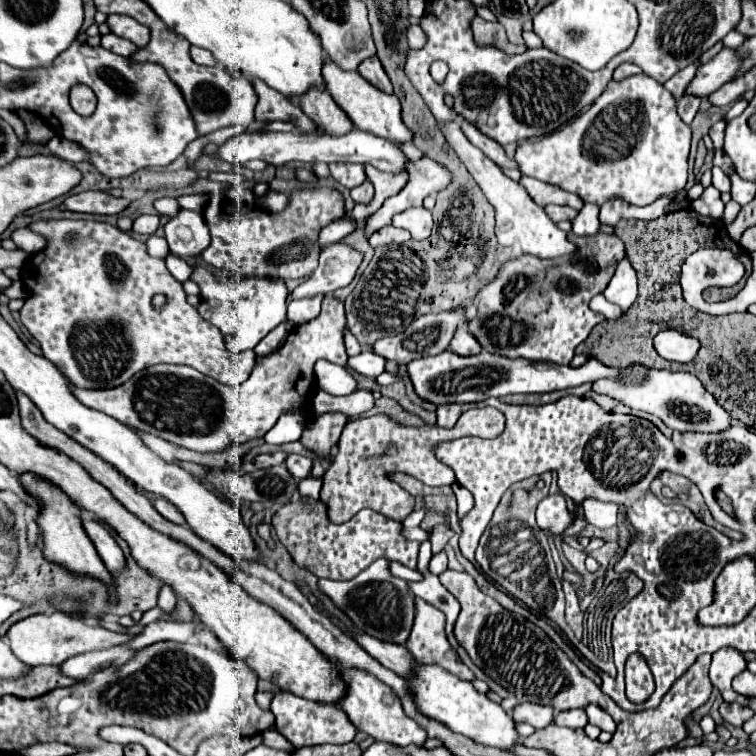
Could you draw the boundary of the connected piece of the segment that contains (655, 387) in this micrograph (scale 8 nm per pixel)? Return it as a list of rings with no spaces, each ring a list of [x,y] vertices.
[[[652,369],[648,375],[648,381],[644,385],[618,385],[608,379],[598,379],[602,385],[596,387],[596,393],[606,393],[624,405],[632,409],[642,409],[648,411],[656,417],[660,417],[670,429],[678,431],[698,431],[698,433],[716,433],[716,431],[726,431],[732,425],[730,413],[710,395],[700,379],[692,373],[682,373],[682,371],[658,371]]]

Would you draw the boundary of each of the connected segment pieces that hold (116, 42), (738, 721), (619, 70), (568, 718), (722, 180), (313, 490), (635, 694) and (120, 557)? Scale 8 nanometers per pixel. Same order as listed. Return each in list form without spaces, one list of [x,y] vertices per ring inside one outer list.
[[[108,33],[108,35],[102,35],[102,47],[116,53],[116,55],[122,55],[122,57],[130,57],[134,51],[136,51],[136,45],[114,35],[114,33]]]
[[[726,701],[720,705],[718,711],[720,711],[722,719],[734,727],[742,727],[754,715],[754,711],[750,707],[742,707],[738,703],[726,703]]]
[[[622,63],[614,71],[614,79],[624,79],[624,77],[630,77],[630,75],[636,75],[636,73],[642,73],[642,69],[636,67],[636,65],[630,65],[630,63]]]
[[[570,709],[570,711],[560,711],[554,715],[554,723],[562,725],[562,727],[570,727],[570,729],[578,729],[584,727],[588,723],[588,717],[584,713],[584,709]]]
[[[712,167],[712,185],[718,191],[728,191],[730,189],[730,179],[728,179],[728,175],[720,167]]]
[[[304,479],[302,485],[298,485],[298,491],[300,491],[300,497],[310,497],[310,499],[318,499],[318,491],[322,487],[322,479]]]
[[[640,653],[626,659],[626,695],[632,703],[644,703],[654,693],[654,677]]]
[[[90,511],[82,513],[82,523],[84,523],[86,533],[94,541],[94,547],[98,549],[98,555],[104,561],[104,565],[108,567],[108,571],[110,573],[126,571],[128,569],[126,567],[126,557],[124,557],[122,549],[118,547],[118,543],[112,539],[112,535],[102,527],[102,523]]]

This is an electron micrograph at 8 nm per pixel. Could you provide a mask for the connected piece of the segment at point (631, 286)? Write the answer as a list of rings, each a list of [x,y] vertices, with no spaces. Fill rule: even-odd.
[[[622,259],[610,285],[604,289],[604,297],[610,303],[616,303],[622,311],[626,311],[634,301],[636,301],[636,293],[638,285],[636,285],[636,271],[632,269],[628,259]]]

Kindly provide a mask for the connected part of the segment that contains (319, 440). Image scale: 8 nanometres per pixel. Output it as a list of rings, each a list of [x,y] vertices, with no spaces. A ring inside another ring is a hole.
[[[324,295],[320,315],[298,325],[278,351],[258,357],[252,375],[240,387],[222,385],[188,365],[152,365],[114,389],[80,389],[70,383],[70,391],[90,409],[98,409],[128,427],[148,431],[200,453],[216,453],[234,443],[258,439],[274,427],[284,413],[298,413],[304,417],[300,443],[322,461],[328,461],[348,417],[344,413],[316,415],[310,405],[310,395],[316,387],[314,363],[318,359],[326,359],[336,365],[348,363],[344,329],[346,319],[342,301],[332,295]]]

